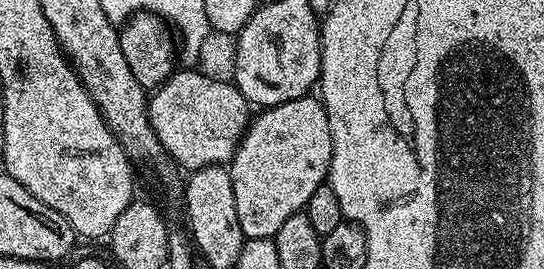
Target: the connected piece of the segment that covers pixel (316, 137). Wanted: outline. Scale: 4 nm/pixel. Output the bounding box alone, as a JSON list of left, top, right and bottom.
[229,96,333,235]

